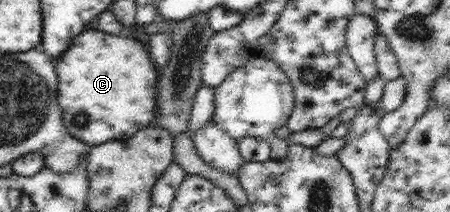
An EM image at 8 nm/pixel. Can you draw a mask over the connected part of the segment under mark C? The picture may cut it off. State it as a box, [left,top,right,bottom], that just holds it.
[56,26,158,147]

